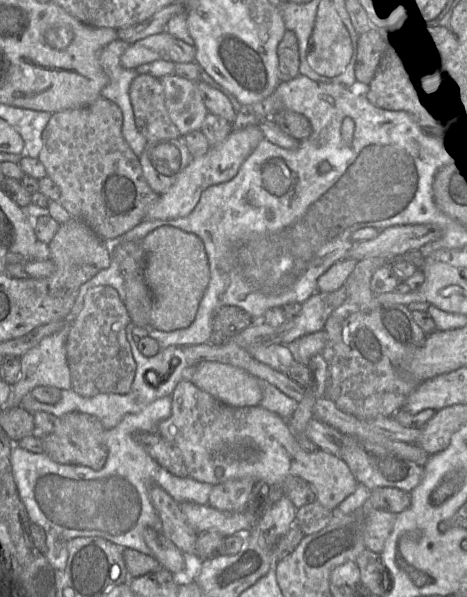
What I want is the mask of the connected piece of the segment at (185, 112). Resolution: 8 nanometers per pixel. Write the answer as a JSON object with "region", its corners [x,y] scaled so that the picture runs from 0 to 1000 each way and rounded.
{"region":[[[368,124],[343,131],[351,149],[353,178],[368,204],[390,228],[430,218],[448,189],[420,137]]]}

